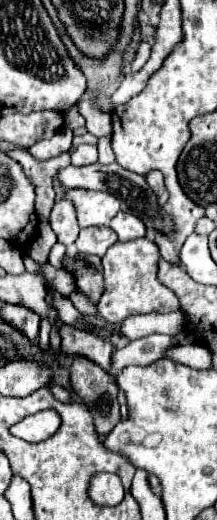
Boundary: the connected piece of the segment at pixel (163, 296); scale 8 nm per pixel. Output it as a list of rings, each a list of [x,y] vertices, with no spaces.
[[[146,237],[126,241],[126,243],[118,241],[106,251],[106,255],[102,257],[106,291],[98,303],[98,313],[108,323],[118,325],[124,317],[136,315],[136,313],[152,313],[152,311],[166,313],[166,311],[178,309],[176,295],[156,279],[158,259],[160,259],[160,253],[156,243]]]

